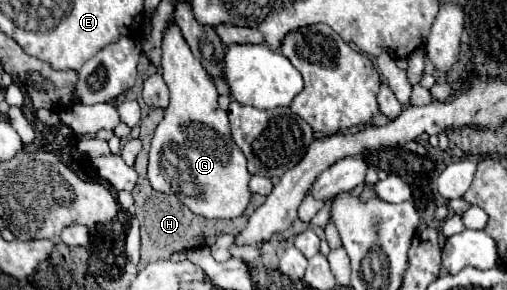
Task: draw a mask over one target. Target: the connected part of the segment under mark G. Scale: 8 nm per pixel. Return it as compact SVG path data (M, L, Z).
M171 19L163 33L163 79L171 91L171 103L163 121L157 125L147 177L151 187L179 197L193 213L207 219L239 217L249 205L249 171L241 149L237 149L227 113L217 105L217 87L205 73L199 59L193 57L181 29Z

